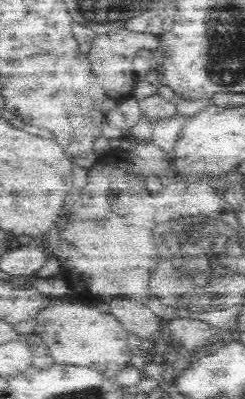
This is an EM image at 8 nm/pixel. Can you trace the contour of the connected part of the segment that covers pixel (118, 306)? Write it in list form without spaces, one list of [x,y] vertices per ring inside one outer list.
[[[121,297],[109,299],[107,302],[111,314],[123,325],[126,332],[142,339],[153,338],[159,334],[159,326],[163,320],[142,302]]]

